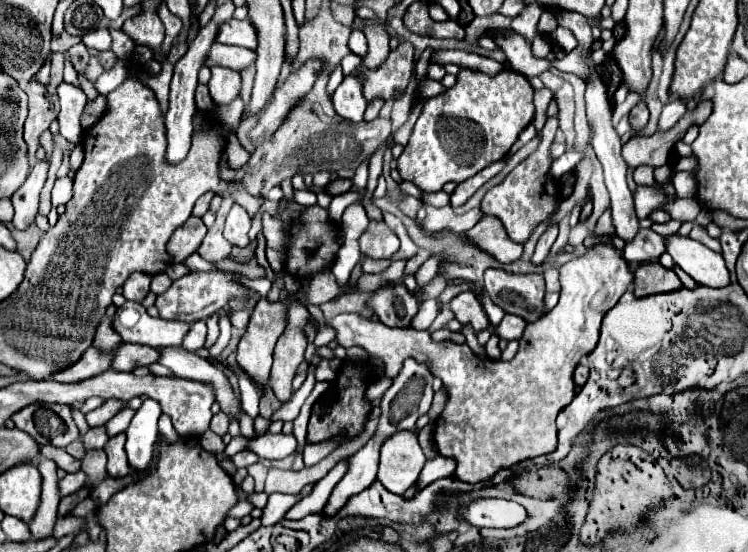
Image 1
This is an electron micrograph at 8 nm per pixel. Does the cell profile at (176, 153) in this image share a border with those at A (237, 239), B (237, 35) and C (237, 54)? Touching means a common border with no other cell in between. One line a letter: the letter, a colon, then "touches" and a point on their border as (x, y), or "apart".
A: apart
B: touches (221, 27)
C: touches (209, 52)

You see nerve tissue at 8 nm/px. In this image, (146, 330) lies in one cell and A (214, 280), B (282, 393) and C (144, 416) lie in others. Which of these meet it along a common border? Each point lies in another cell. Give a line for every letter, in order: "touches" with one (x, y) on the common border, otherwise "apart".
A: touches (174, 320)
B: apart
C: apart

